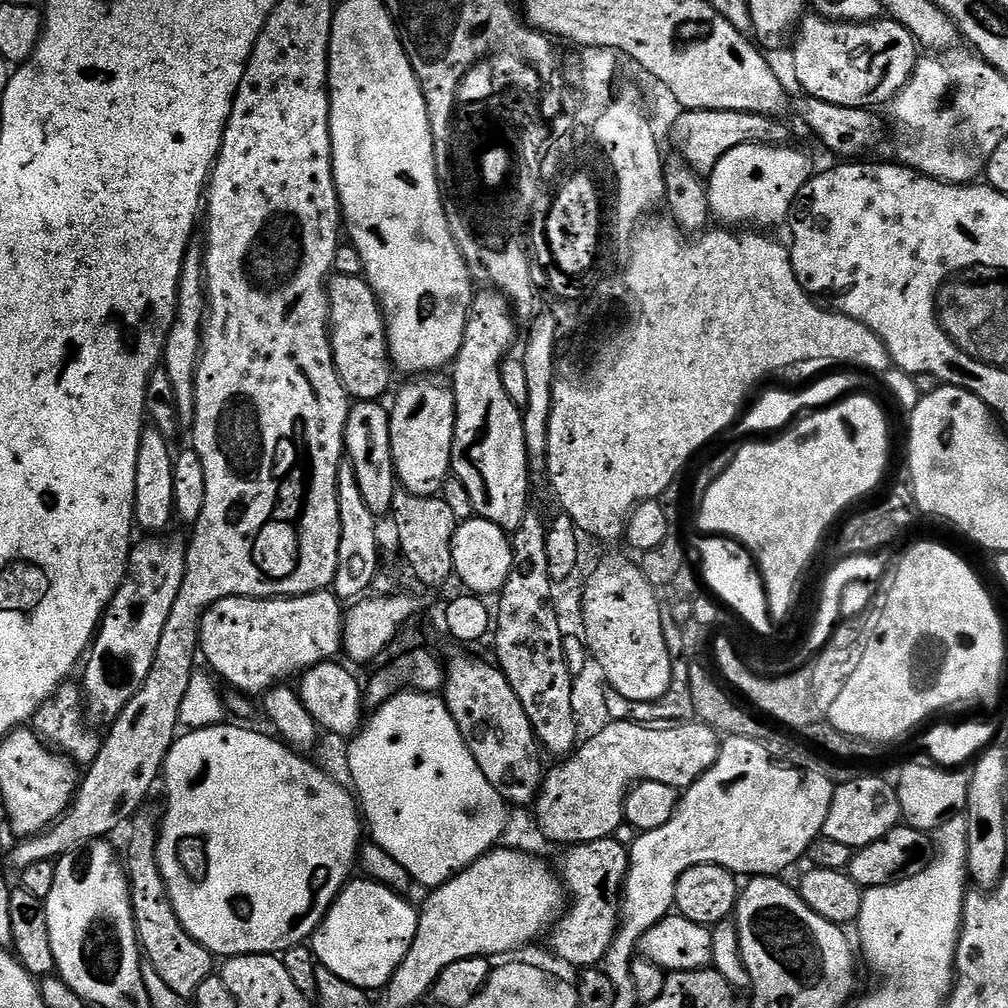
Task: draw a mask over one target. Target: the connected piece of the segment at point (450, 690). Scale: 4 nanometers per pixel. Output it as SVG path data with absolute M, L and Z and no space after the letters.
M456 656L446 664L442 699L450 710L458 730L464 735L470 754L474 754L474 762L478 762L482 774L486 774L490 786L498 790L498 794L505 802L515 805L514 803L524 804L528 800L529 803L530 798L539 792L542 783L542 768L541 772L539 768L542 748L532 730L530 719L526 716L526 711L523 710L503 670L495 663L487 664L476 656Z

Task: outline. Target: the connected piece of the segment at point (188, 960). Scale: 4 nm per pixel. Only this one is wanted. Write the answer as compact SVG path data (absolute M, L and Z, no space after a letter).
M137 815L131 821L132 837L128 840L126 863L126 875L132 889L132 917L136 919L136 939L146 957L146 964L157 971L166 986L175 994L192 998L208 976L210 953L197 940L190 938L188 931L176 920L156 862L158 820L144 815Z

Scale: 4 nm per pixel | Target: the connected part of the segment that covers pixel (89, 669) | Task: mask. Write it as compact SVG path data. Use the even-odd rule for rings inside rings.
M164 538L140 539L144 540L131 545L124 580L105 608L82 664L82 695L86 701L86 716L96 726L111 725L146 682L146 674L150 674L150 666L154 666L158 638L162 638L162 630L166 630L166 618L170 618L178 590L182 590L182 578L186 570L185 545L160 540Z

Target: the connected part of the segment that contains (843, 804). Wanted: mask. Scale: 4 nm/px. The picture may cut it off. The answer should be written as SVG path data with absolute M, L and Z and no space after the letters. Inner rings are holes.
M853 775L844 784L836 785L836 793L830 802L830 814L826 814L823 839L842 842L850 849L865 848L870 842L878 842L890 830L901 823L900 803L895 787L880 776Z

